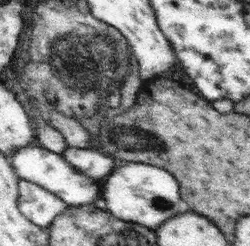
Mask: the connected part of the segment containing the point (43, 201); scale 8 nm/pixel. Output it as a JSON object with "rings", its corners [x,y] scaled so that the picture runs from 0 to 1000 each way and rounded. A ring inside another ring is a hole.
{"rings":[[[80,728],[80,858],[136,915],[184,935],[264,854],[264,829],[188,768]]]}

